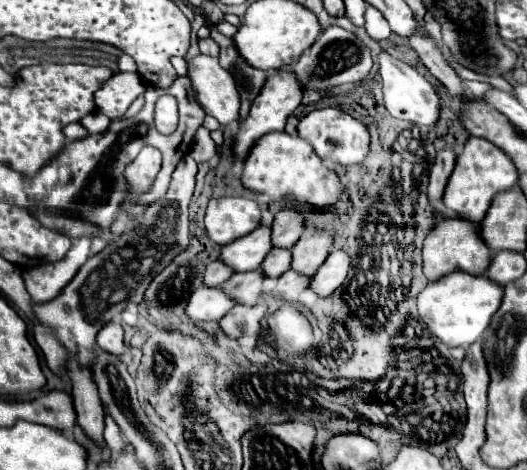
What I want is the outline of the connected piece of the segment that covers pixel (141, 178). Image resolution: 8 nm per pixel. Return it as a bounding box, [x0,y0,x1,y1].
[126,148,162,192]

